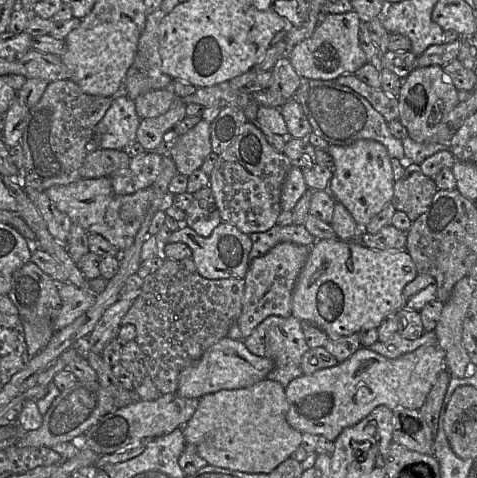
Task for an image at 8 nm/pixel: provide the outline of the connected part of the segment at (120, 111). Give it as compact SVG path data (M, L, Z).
M122 89L113 97L111 106L94 127L95 148L124 150L137 141L136 132L141 120L134 101Z

